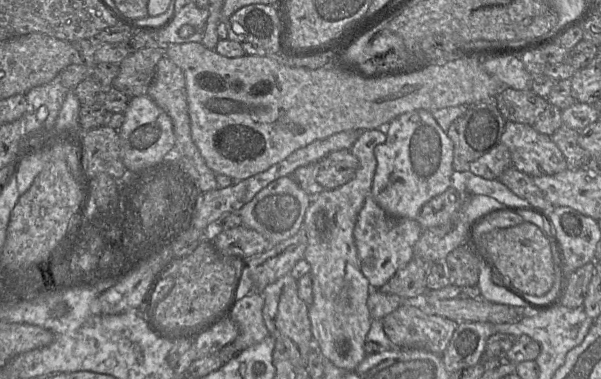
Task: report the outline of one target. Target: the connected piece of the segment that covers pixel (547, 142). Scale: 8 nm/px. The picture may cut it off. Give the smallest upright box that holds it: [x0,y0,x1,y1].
[501,121,569,177]

